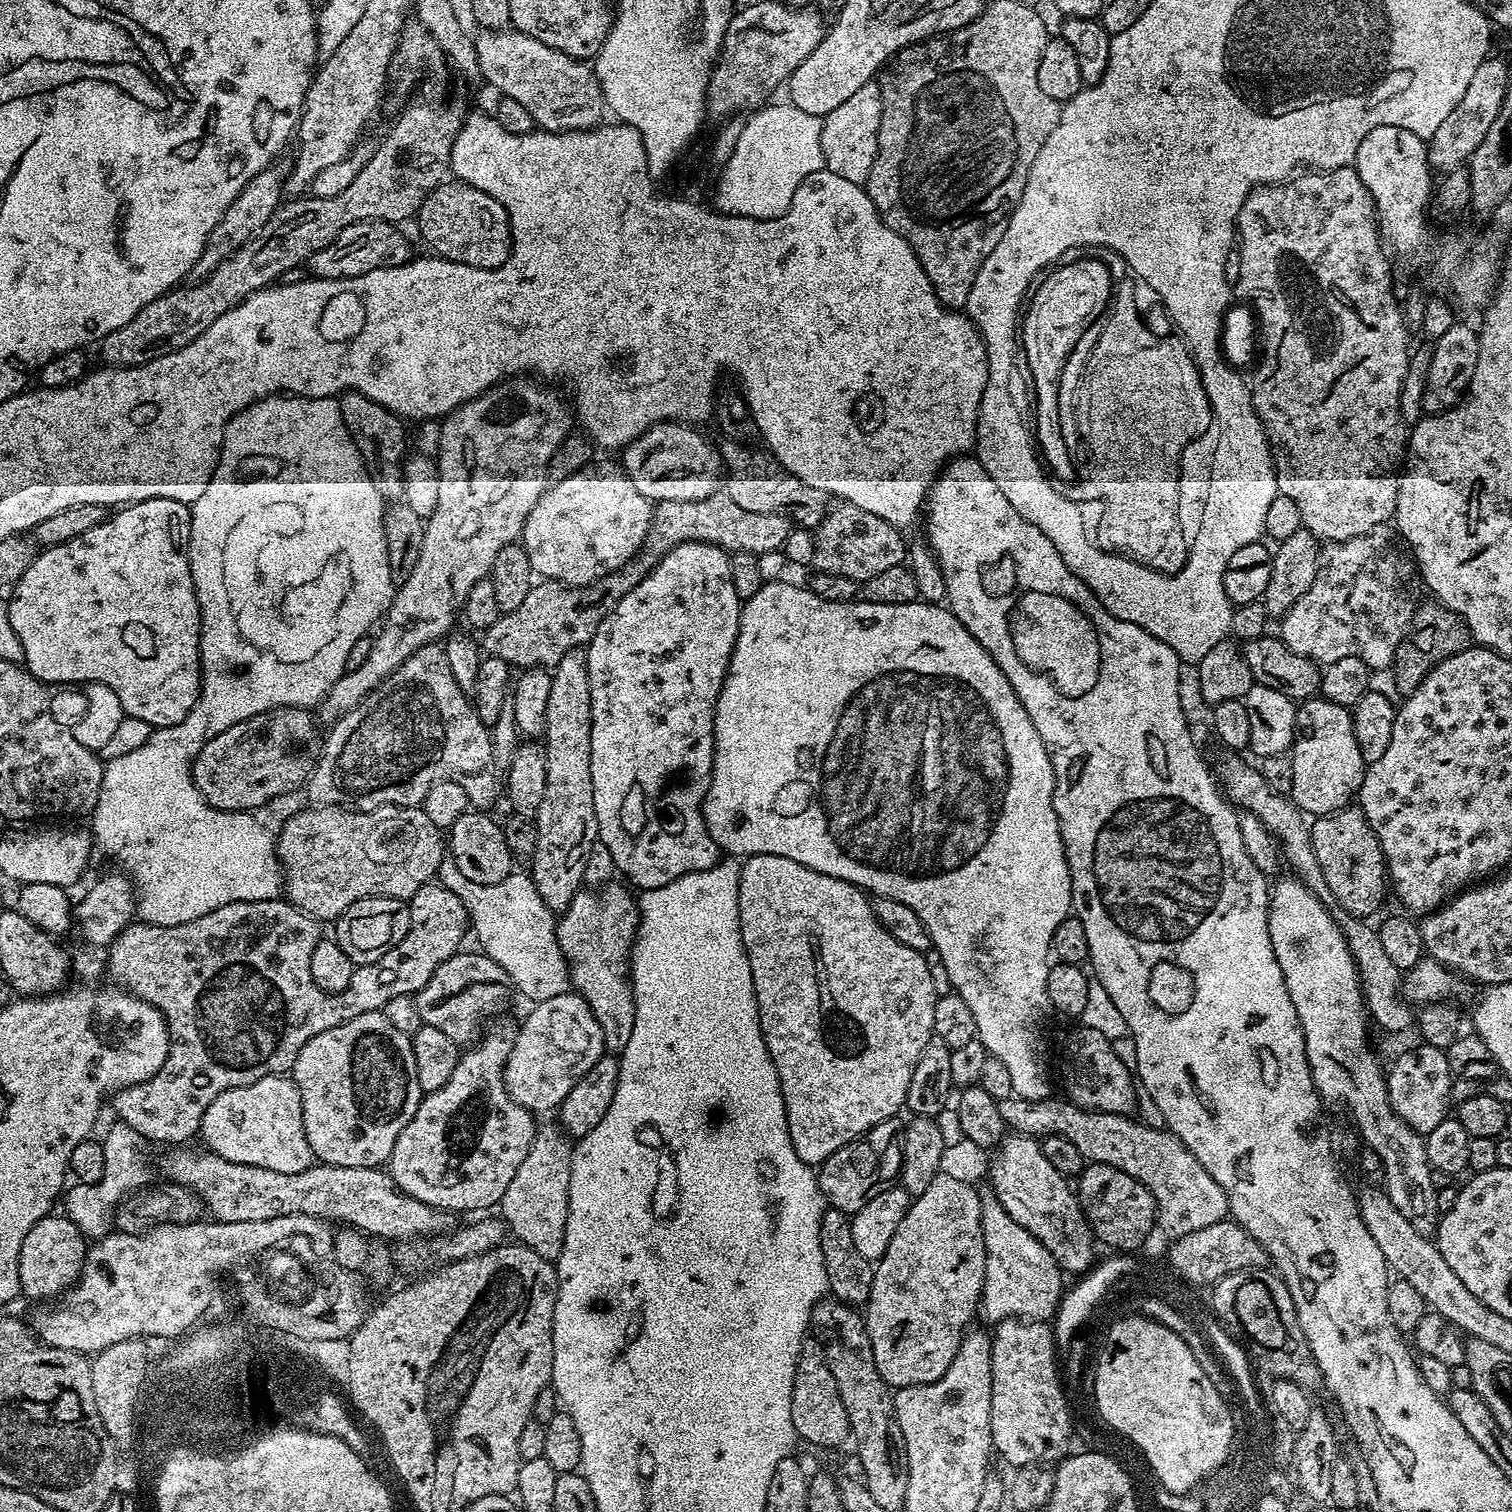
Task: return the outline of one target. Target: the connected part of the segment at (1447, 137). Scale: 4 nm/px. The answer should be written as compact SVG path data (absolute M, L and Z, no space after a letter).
M1496 54L1489 55L1487 60L1474 70L1474 79L1466 86L1466 94L1450 115L1443 120L1442 126L1434 130L1434 134L1426 143L1428 145L1428 167L1433 173L1443 174L1467 165L1468 159L1478 150L1482 138L1486 138L1494 118L1498 118L1498 110L1502 110L1502 102L1506 98L1506 86L1510 83L1508 64L1499 60Z

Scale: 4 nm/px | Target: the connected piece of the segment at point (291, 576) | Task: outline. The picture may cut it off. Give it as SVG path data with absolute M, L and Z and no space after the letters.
M277 394L267 396L265 400L254 401L249 408L244 408L236 416L234 416L228 424L228 429L224 431L224 446L220 449L220 465L214 470L214 474L210 478L210 486L206 486L206 490L202 493L202 498L198 498L198 502L190 505L192 521L190 522L190 542L188 543L188 561L190 562L190 574L192 581L196 587L196 597L198 598L198 606L200 607L200 671L202 673L202 683L200 686L200 697L194 702L194 706L190 710L190 714L186 714L186 718L182 718L182 722L178 722L174 726L166 726L165 728L157 728L152 733L152 737L146 742L146 746L138 746L138 750L132 751L130 754L122 754L122 758L114 758L107 761L104 765L104 777L102 778L102 790L100 797L96 803L95 812L91 813L92 828L90 827L91 835L94 837L94 844L97 849L105 848L112 856L117 856L122 863L125 864L127 875L130 877L136 889L136 916L145 924L153 924L154 926L178 926L182 922L194 922L194 918L202 918L202 914L210 914L214 910L218 910L218 906L226 906L230 902L254 902L255 900L275 900L282 892L282 869L280 867L280 857L276 847L276 836L273 833L268 833L264 829L264 824L259 820L259 815L252 812L219 812L200 797L200 792L196 788L196 784L192 780L192 763L196 755L202 750L202 746L206 746L206 742L210 742L210 738L218 738L218 734L222 734L226 730L230 730L230 726L238 726L238 722L246 722L246 718L254 718L263 712L269 712L275 708L306 708L309 710L315 709L320 701L324 699L324 695L334 686L334 682L338 682L338 678L343 676L346 671L346 658L350 658L350 649L354 646L354 642L365 639L377 627L378 621L387 612L392 604L392 598L396 594L397 585L393 584L390 578L390 562L386 558L386 534L384 533L384 510L386 502L382 498L382 494L378 494L378 490L374 490L374 482L370 482L368 477L368 469L364 467L364 460L358 454L358 450L352 444L350 434L346 430L346 426L342 422L342 414L340 413L339 403L333 397L323 396L317 400L313 396L294 396L291 394Z

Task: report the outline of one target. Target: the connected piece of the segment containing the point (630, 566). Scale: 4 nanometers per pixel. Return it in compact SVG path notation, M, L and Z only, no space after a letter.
M726 494L702 498L698 502L659 502L652 514L652 526L644 545L632 560L626 562L609 576L584 588L570 588L557 580L541 579L533 583L530 594L522 601L518 610L510 610L498 617L493 624L483 629L482 648L494 658L502 658L516 670L546 668L552 670L559 660L575 648L583 649L592 640L602 618L614 610L614 606L634 586L638 586L652 572L652 567L674 546L686 542L717 544L725 552L749 552L755 556L767 557L767 552L779 553L786 538L790 538L794 525L784 516L750 514L742 510Z

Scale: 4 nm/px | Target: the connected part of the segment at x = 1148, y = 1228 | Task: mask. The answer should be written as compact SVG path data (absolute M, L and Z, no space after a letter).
M1089 1163L1084 1171L1079 1173L1078 1180L1080 1180L1080 1188L1078 1184L1080 1208L1084 1211L1084 1219L1088 1221L1088 1227L1092 1229L1093 1237L1099 1243L1101 1240L1102 1243L1109 1244L1112 1250L1120 1254L1132 1254L1140 1250L1138 1248L1143 1246L1144 1239L1151 1234L1152 1228L1154 1232L1156 1224L1156 1203L1150 1190L1146 1190L1146 1186L1142 1186L1142 1182L1130 1178L1130 1174L1105 1164Z

